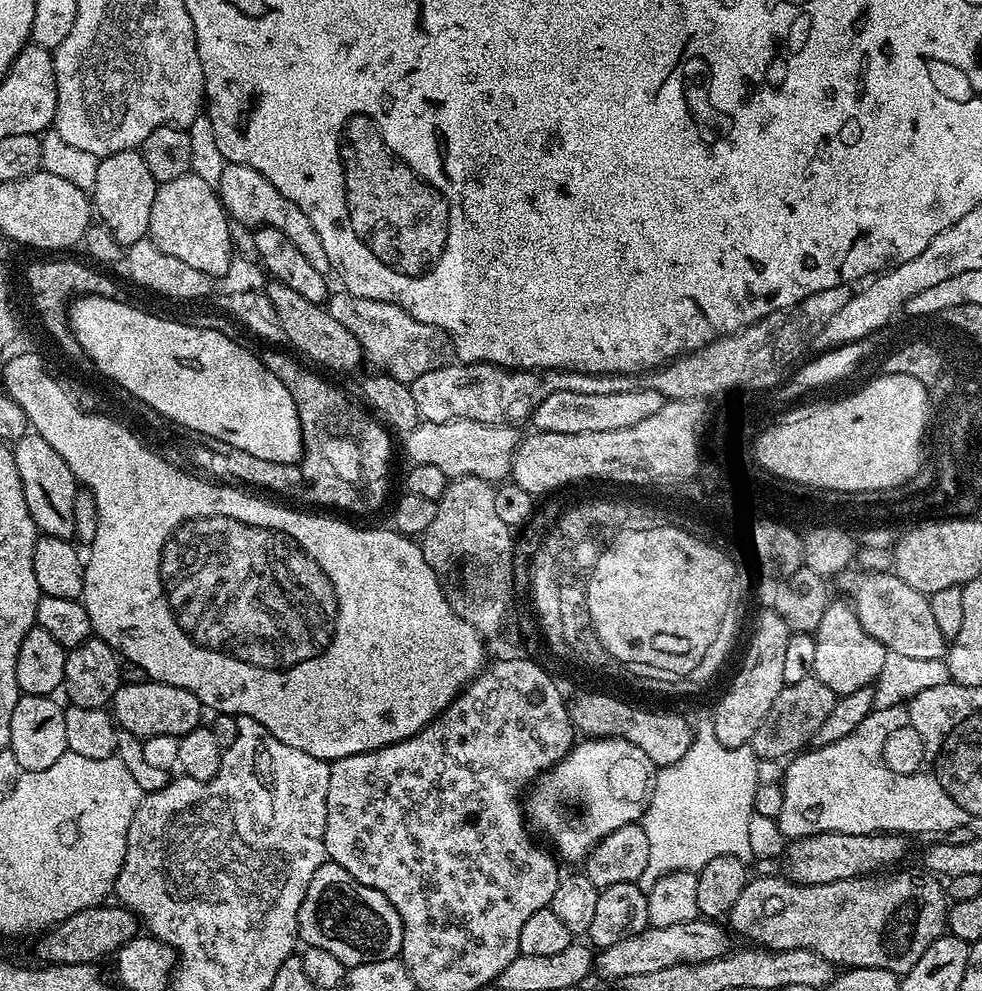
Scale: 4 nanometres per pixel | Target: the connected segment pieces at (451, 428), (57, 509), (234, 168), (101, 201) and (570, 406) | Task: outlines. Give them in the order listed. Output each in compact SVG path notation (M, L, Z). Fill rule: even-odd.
M470 419L450 423L425 421L407 433L406 452L411 463L436 465L450 480L470 476L502 482L511 475L513 458L522 439L519 432L513 425L493 425Z
M28 431L15 441L12 449L14 462L18 462L18 475L22 477L22 490L26 494L26 506L30 506L30 518L34 518L37 529L43 535L72 540L74 530L74 506L78 491L76 476L66 466L62 454L46 442L37 432Z
M225 163L218 185L218 195L225 212L235 223L237 220L238 223L245 224L248 230L282 230L282 234L286 234L286 238L290 238L290 242L294 242L294 246L298 246L302 255L311 262L314 270L325 274L332 272L332 263L330 258L326 258L326 249L322 246L322 238L318 238L318 230L314 230L314 222L310 222L310 218L306 218L306 214L302 214L302 210L298 210L298 206L294 206L294 202L290 202L286 194L274 190L274 186L270 186L270 182L262 178L258 170L245 164Z
M139 151L110 154L100 160L90 199L99 223L107 226L117 244L127 246L148 236L150 206L154 206L157 187Z
M643 386L634 392L622 394L570 394L570 390L558 390L545 398L542 406L534 410L530 424L535 431L553 432L554 434L590 434L598 430L622 430L658 414L665 403L662 394Z

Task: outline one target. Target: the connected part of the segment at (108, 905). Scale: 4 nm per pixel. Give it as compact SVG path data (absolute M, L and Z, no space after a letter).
M105 902L87 908L61 924L55 924L39 937L36 944L37 961L44 964L90 964L100 962L103 956L111 957L126 942L141 931L142 925L136 913L116 902Z

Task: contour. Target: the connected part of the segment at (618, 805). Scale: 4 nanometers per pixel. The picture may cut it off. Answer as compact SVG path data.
M584 738L549 769L543 784L532 800L532 812L539 826L545 828L552 839L551 847L558 853L559 859L580 862L611 832L627 824L637 823L648 811L650 793L654 787L654 765L646 750L629 740Z

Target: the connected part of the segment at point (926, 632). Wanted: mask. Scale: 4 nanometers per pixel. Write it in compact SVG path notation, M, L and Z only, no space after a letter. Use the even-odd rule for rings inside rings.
M909 582L906 585L906 592L904 596L888 596L888 594L872 596L866 603L868 633L886 646L891 645L891 651L894 654L896 652L897 657L918 660L943 659L947 655L948 640L940 632L932 615L929 597L919 587Z

